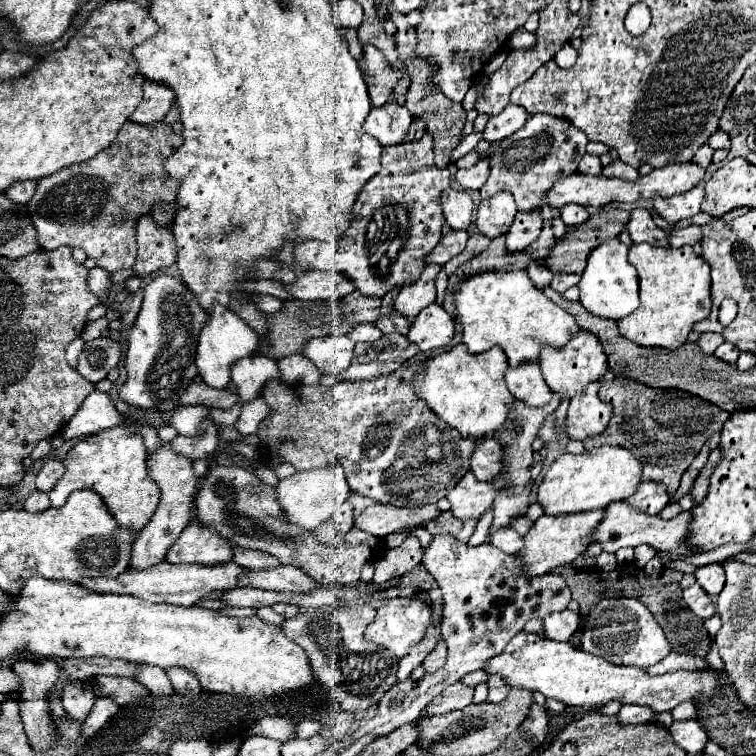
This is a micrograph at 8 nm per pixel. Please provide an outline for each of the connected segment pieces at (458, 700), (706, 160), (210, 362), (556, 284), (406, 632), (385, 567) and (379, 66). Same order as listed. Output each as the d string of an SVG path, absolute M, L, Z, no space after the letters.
M457 682L449 686L449 690L433 698L433 702L429 702L429 706L425 708L425 714L439 716L439 714L447 714L453 710L461 710L463 706L469 706L473 702L473 690L475 686L463 686Z
M703 144L703 146L695 152L695 156L693 156L693 160L691 160L691 162L695 162L697 166L707 168L707 166L711 164L711 156L713 156L713 148L709 148L707 144Z
M215 304L213 310L207 314L207 322L201 328L195 356L195 364L199 368L199 376L203 378L203 382L211 388L227 388L231 380L231 364L239 358L251 356L257 346L257 340L259 340L257 332L243 318L239 318L225 306Z
M555 274L553 280L551 280L551 288L563 294L567 288L575 286L577 282L579 282L579 276L577 274Z
M391 598L381 608L377 608L373 622L365 628L365 638L377 646L391 650L395 656L403 656L409 652L409 646L413 646L415 642L419 642L423 638L429 620L431 620L431 608L423 600L419 600L419 598Z
M407 536L401 546L385 548L381 554L375 556L373 584L383 584L393 576L403 576L419 562L421 562L421 544L415 536Z
M371 44L363 46L363 58L359 60L361 72L365 74L365 82L369 88L369 98L373 106L381 106L391 100L391 92L401 78L401 72L391 68L381 50Z

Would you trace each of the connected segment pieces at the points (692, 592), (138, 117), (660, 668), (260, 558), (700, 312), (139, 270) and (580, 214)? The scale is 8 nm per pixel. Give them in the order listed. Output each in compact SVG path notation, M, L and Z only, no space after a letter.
M693 584L693 586L689 586L689 588L683 590L683 600L685 600L687 608L693 614L697 614L699 618L703 618L703 620L715 614L715 606L713 606L711 598L697 584Z
M145 80L143 90L145 96L129 120L139 124L151 124L163 120L173 104L173 90L169 90L169 86L159 84L155 80Z
M669 652L665 660L657 662L655 666L647 668L647 674L665 674L665 672L675 672L675 670L699 670L709 667L706 658L698 656L685 656L685 654L677 654L677 652Z
M235 546L233 548L233 562L237 566L243 566L243 568L253 568L253 570L265 570L265 568L273 568L277 566L277 558L273 558L271 554L265 554L265 552L259 552L259 550L249 550L249 548L241 548L241 546Z
M645 242L629 248L629 262L639 274L639 308L617 320L619 334L639 346L659 346L675 350L685 344L693 322L709 316L709 264L697 256L691 246L661 248Z
M143 214L137 220L137 248L139 254L131 270L139 278L175 264L177 254L171 232L159 230L149 214Z
M565 204L561 208L561 218L567 226L577 226L581 222L585 222L589 218L585 206L577 206L577 204Z

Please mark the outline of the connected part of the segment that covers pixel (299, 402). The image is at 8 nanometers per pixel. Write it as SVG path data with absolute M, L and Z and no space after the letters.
M411 364L411 366L401 366L399 370L395 370L393 374L385 374L381 378L375 380L355 380L355 382L337 382L333 388L325 388L323 384L313 384L313 386L305 386L305 384L285 384L277 378L267 380L263 390L261 390L261 398L265 400L265 404L271 408L269 418L265 418L257 430L257 436L261 440L261 444L265 448L271 450L273 456L277 456L281 462L289 462L295 466L295 470L313 470L313 468L323 468L323 466L335 466L339 464L345 472L347 484L351 488L351 492L373 498L381 504L393 504L393 506L425 506L425 504L435 504L437 500L445 498L445 494L461 480L461 476L469 470L469 454L473 452L475 442L471 438L463 438L461 434L457 434L457 430L445 426L445 422L441 422L427 406L425 402L417 400L411 388L411 378L417 370L417 366L421 364Z

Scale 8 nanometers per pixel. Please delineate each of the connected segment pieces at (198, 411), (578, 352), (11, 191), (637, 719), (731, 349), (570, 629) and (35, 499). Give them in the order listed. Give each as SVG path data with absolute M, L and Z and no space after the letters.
M183 406L179 408L173 418L171 418L171 424L175 426L175 430L179 434L185 434L185 436L197 436L199 432L199 422L209 414L209 408L207 406Z
M587 330L573 332L571 340L565 346L561 346L561 348L555 348L555 346L549 346L549 344L541 344L539 364L541 364L541 372L543 372L543 378L545 378L547 386L551 390L559 392L563 398L571 398L573 394L581 392L589 382L601 378L607 372L607 356L603 352L603 346Z
M25 180L25 182L13 182L3 194L11 198L15 204L25 204L29 202L29 196L35 192L35 180Z
M625 704L619 710L619 718L625 724L647 724L655 720L655 710L649 706L637 706L637 704Z
M723 342L723 344L715 350L713 356L719 358L719 360L723 360L723 362L727 362L727 364L735 364L735 362L737 362L737 356L739 356L739 350L737 350L733 344Z
M563 610L557 614L549 614L547 618L543 618L543 628L545 628L545 636L549 640L569 640L569 636L579 628L579 614L571 612L571 610Z
M35 490L23 504L23 508L29 510L29 512L41 512L41 510L47 510L49 506L51 506L49 496L45 492L41 492L41 490Z

